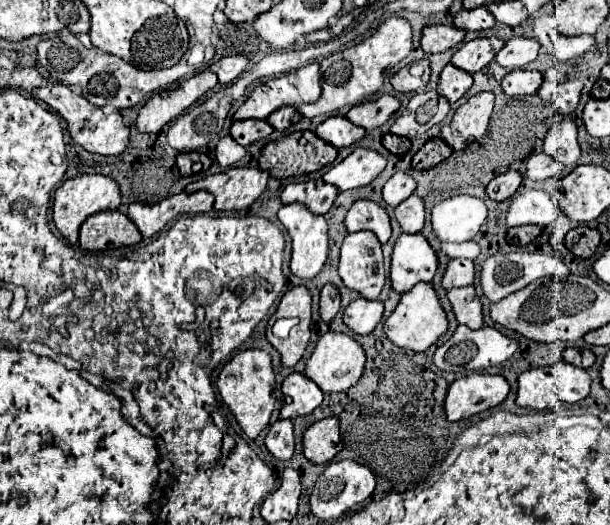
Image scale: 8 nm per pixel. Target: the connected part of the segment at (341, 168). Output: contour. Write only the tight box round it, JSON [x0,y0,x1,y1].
[323,148,387,190]

